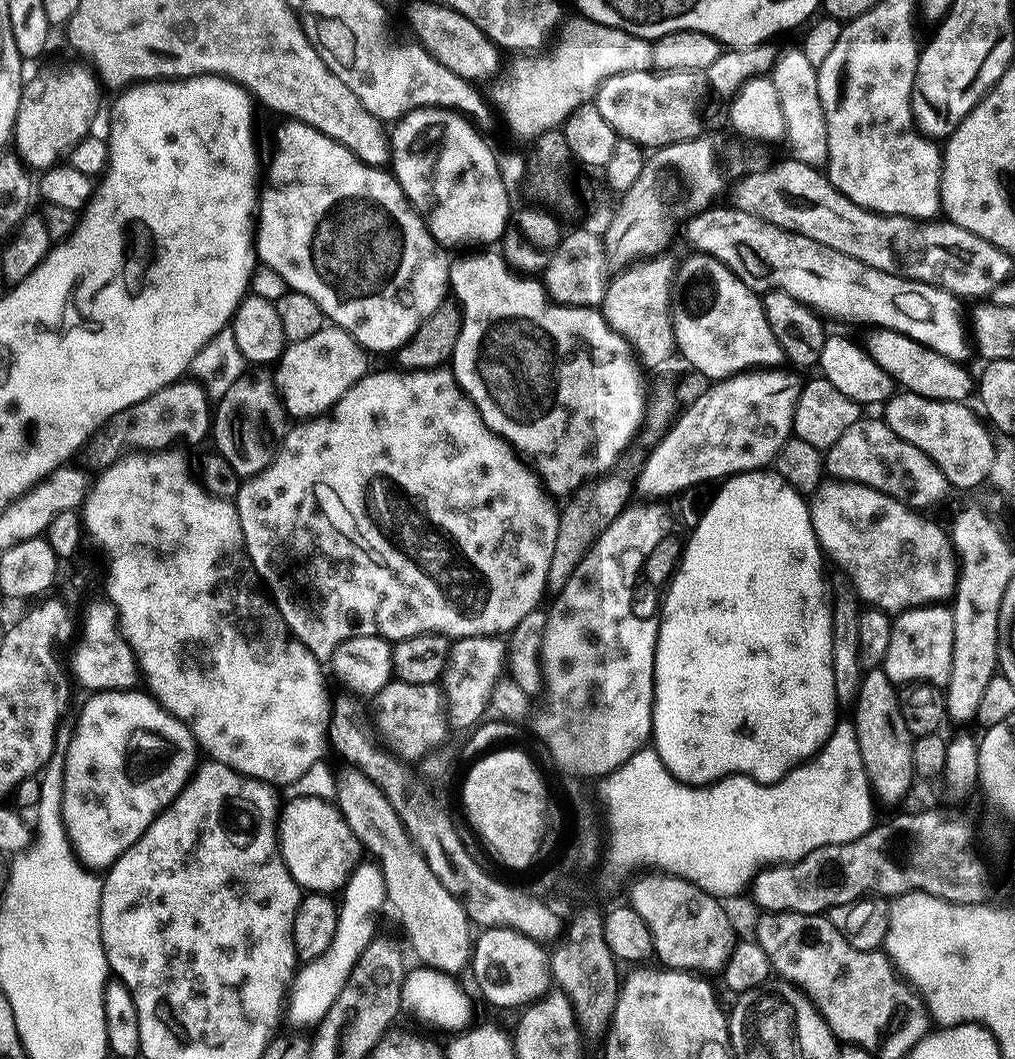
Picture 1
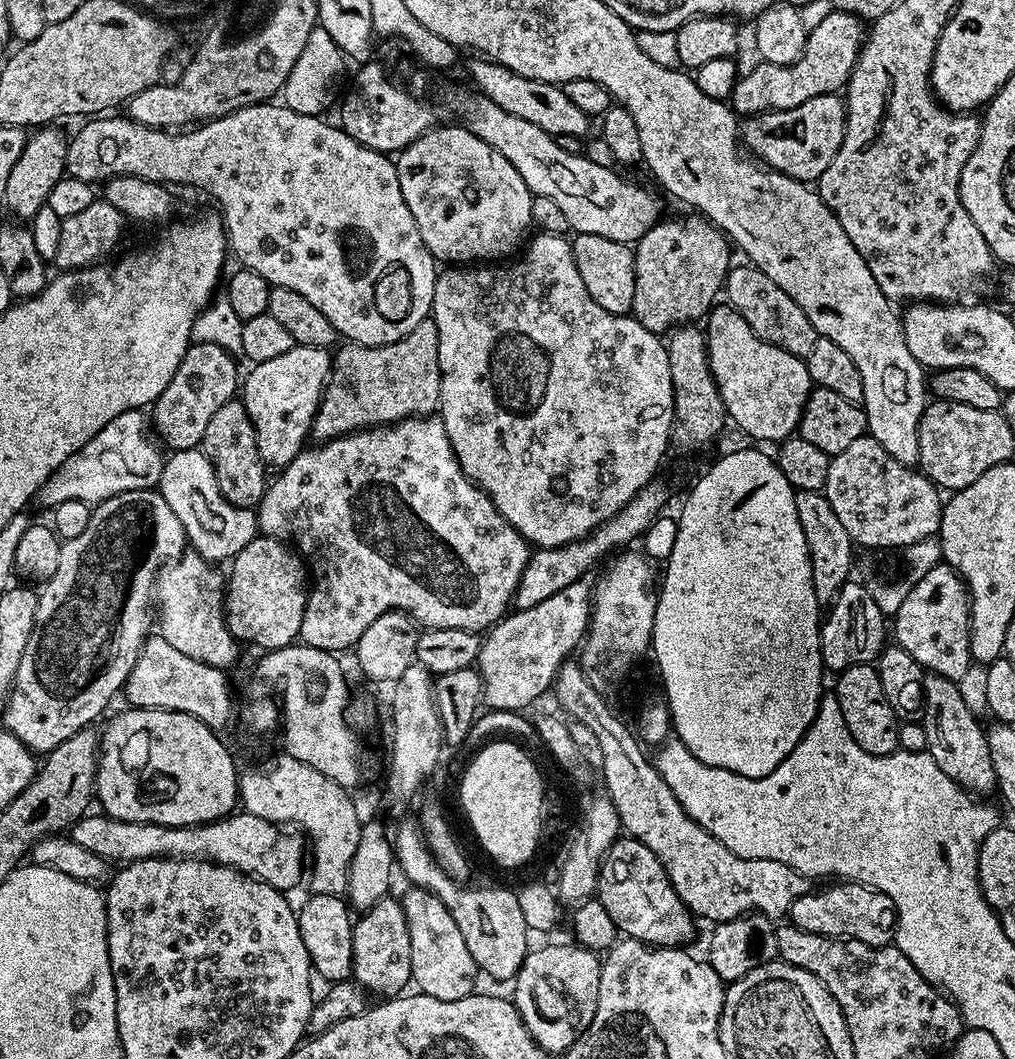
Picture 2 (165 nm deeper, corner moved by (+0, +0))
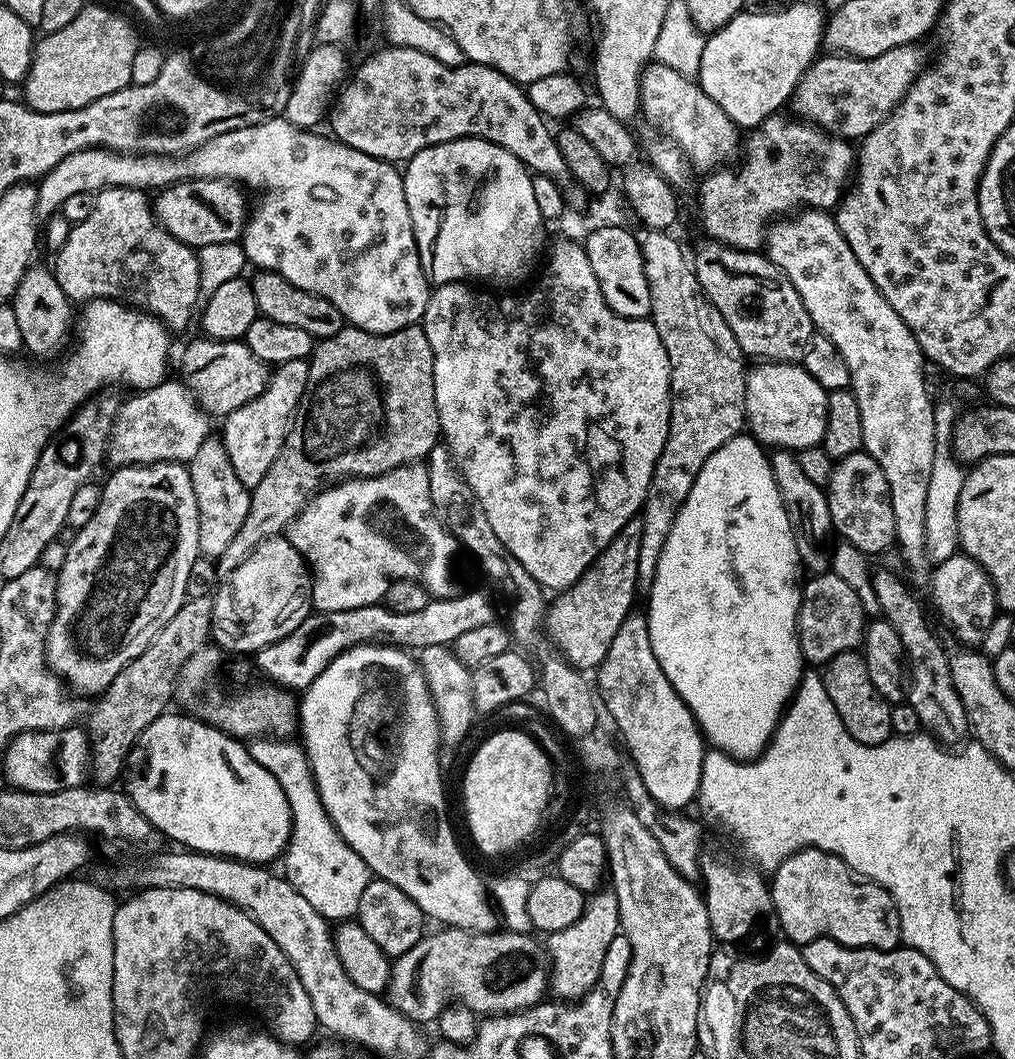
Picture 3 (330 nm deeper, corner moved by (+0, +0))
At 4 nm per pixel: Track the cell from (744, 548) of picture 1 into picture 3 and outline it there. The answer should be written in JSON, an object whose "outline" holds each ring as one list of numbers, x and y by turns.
{"outline":[[741,434,730,438,730,442,726,442,726,446,718,446,718,450,714,450,714,454,710,454,710,458,706,458,706,466,702,466,702,470,698,470,698,478,694,478,694,486,690,490,682,510,678,510,674,530,670,530,670,538,666,538,666,546,662,546,662,558,658,558,658,570,654,574,652,590,646,596,646,600,648,600,646,619,654,654,661,664,666,678,681,696,682,702,692,711,697,726,703,732,705,741,713,749,724,752,733,760,743,762,755,760,757,756,763,755,769,740,776,733,776,726,780,723,781,716,784,715,784,709,788,707,788,701,796,693,800,677,806,671,804,658,800,655,800,639,796,633,796,619,800,609,800,593,802,591,800,572,802,573,802,565,796,549,796,539,792,533,788,511,782,502,778,486,774,482,772,462,765,445,751,434]]}

